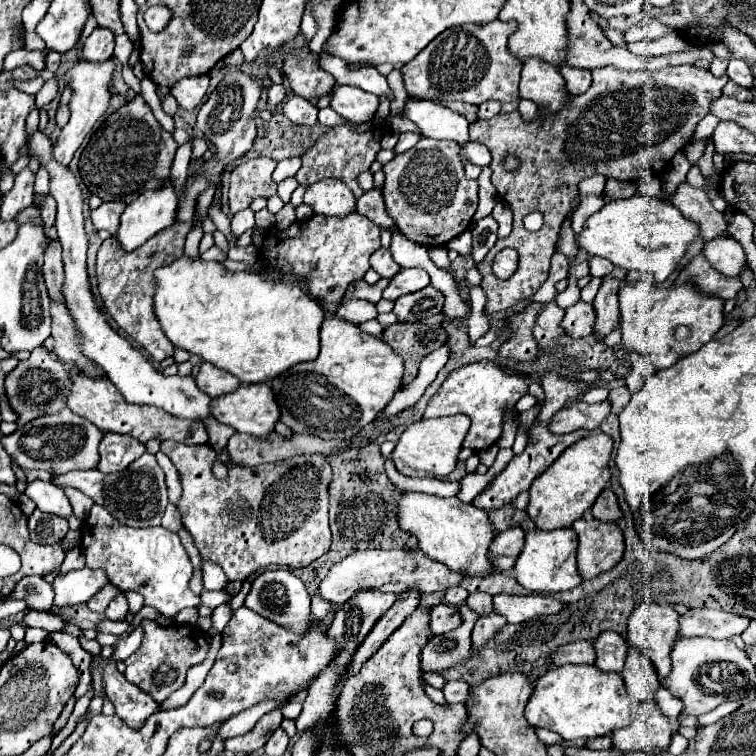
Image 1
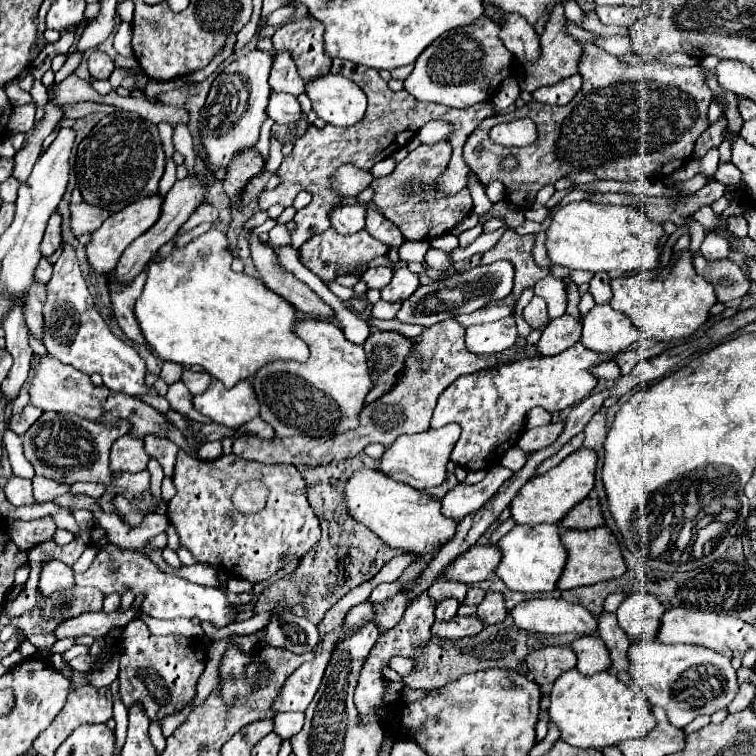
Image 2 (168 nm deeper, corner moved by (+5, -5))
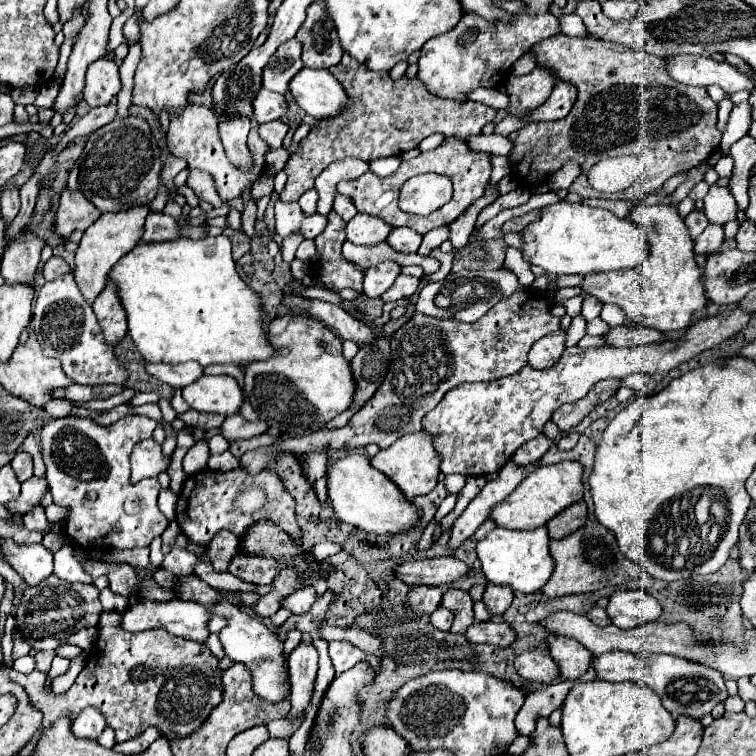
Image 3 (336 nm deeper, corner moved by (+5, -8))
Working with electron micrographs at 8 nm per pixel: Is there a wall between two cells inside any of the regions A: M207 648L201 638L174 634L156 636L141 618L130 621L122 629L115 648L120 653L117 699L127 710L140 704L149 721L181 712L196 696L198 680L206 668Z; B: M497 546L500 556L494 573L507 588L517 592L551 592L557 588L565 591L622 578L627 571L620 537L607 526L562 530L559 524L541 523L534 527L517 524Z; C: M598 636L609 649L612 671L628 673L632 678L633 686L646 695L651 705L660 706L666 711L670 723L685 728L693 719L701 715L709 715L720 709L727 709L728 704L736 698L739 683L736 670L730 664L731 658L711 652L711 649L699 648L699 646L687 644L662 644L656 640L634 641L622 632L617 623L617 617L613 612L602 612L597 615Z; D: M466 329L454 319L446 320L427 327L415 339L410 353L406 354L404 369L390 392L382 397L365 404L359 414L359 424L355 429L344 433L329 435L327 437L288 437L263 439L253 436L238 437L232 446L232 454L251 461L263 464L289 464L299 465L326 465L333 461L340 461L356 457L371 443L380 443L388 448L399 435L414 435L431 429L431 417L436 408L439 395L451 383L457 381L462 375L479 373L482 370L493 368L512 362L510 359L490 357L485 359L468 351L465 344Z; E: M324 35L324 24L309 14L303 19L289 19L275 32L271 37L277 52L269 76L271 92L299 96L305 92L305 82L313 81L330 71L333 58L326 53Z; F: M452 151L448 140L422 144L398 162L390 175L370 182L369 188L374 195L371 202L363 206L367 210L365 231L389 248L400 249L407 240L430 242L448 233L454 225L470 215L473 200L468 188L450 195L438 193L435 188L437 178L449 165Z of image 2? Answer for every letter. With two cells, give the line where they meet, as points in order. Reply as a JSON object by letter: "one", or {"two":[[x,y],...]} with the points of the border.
{"A":"one","B":{"two":[[562,530],[559,539],[567,556],[557,579],[557,587]]},"C":{"two":[[631,640],[626,649],[627,670]]},"D":"one","E":{"two":[[277,52],[287,49],[292,54],[297,72],[304,82]]},"F":{"two":[[371,202],[403,234],[406,240]]}}

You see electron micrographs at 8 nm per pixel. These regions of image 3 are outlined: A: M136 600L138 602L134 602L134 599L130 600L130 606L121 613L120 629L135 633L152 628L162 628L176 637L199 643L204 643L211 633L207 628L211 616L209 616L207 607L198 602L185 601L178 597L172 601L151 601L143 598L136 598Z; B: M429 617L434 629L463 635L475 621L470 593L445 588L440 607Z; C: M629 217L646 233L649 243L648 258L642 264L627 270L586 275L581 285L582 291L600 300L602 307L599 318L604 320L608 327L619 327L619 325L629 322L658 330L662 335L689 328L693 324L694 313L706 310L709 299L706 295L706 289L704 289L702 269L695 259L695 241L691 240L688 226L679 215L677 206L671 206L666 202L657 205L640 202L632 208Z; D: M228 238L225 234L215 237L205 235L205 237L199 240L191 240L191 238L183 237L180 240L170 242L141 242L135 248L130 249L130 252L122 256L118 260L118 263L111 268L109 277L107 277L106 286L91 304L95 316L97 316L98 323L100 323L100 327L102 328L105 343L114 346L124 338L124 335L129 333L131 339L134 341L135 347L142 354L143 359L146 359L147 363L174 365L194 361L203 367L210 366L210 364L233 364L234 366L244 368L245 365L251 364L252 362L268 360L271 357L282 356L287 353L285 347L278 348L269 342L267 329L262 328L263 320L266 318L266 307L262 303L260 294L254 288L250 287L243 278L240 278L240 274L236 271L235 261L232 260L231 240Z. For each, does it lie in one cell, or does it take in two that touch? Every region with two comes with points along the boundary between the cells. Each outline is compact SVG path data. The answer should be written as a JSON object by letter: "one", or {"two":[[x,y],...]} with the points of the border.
{"A":"one","B":{"two":[[440,605],[446,607],[453,615],[451,630]]},"C":{"two":[[602,303],[615,303],[622,310],[626,321]]},"D":{"two":[[108,277],[114,281],[118,299],[125,311],[127,332]]}}

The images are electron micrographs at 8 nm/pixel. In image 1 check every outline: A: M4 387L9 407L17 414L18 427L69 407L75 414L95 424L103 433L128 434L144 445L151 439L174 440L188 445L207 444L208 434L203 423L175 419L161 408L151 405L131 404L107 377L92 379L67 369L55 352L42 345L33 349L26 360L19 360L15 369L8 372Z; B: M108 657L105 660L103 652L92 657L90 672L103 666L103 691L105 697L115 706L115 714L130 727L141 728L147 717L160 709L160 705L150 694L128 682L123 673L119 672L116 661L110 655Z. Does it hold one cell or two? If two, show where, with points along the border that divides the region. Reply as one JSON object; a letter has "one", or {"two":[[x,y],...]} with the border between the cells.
{"A":{"two":[[73,370],[71,372],[72,387],[66,398],[67,406]]},"B":"one"}

